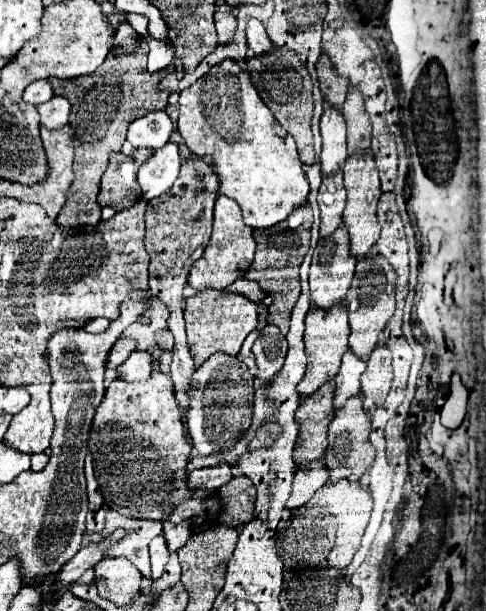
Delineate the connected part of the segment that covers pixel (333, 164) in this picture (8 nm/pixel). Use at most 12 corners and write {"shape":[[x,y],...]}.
{"shape":[[328,106],[320,120],[322,174],[336,172],[346,152],[346,122]]}

